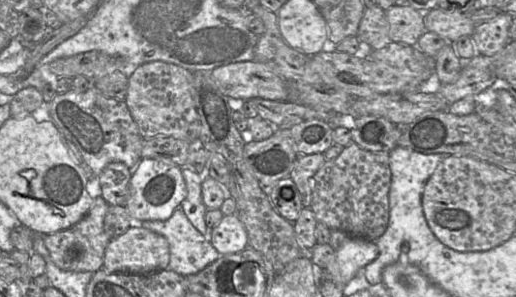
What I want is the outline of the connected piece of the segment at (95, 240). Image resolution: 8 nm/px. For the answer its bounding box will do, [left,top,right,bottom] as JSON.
[43,197,109,272]

